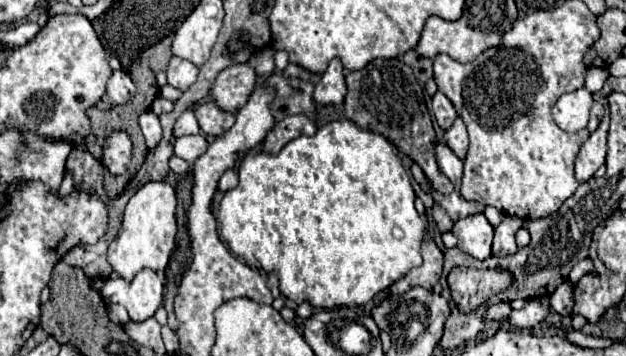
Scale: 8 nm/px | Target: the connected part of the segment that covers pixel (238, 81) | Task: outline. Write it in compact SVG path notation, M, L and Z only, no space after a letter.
M247 63L233 65L219 73L211 89L211 95L219 105L219 109L237 113L251 97L255 83L257 83L257 73L253 67L249 67Z

